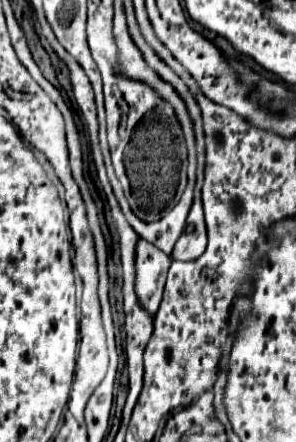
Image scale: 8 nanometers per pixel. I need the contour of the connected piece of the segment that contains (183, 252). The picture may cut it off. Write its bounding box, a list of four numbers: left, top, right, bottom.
[174,185,206,261]

